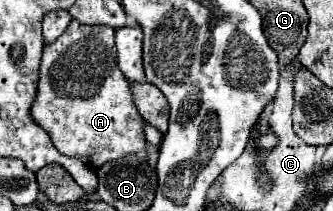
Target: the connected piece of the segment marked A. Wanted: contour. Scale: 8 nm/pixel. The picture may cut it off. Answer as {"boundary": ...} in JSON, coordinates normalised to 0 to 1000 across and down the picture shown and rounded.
{"boundary":[[[216,100],[192,166],[132,223],[96,564],[138,611],[180,725],[234,744],[270,791],[378,735],[438,754],[432,564],[402,507],[390,393],[348,318],[342,137]]]}

